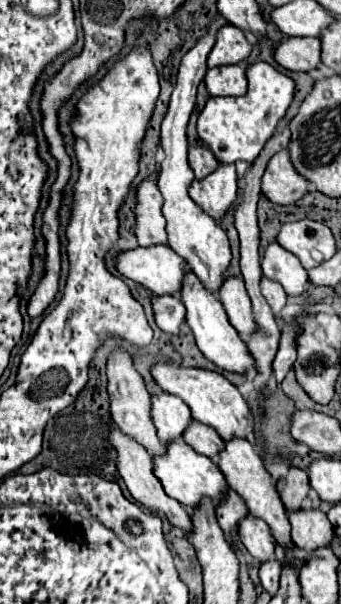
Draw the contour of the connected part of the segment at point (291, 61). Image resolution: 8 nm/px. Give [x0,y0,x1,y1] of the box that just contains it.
[274,37,320,71]

